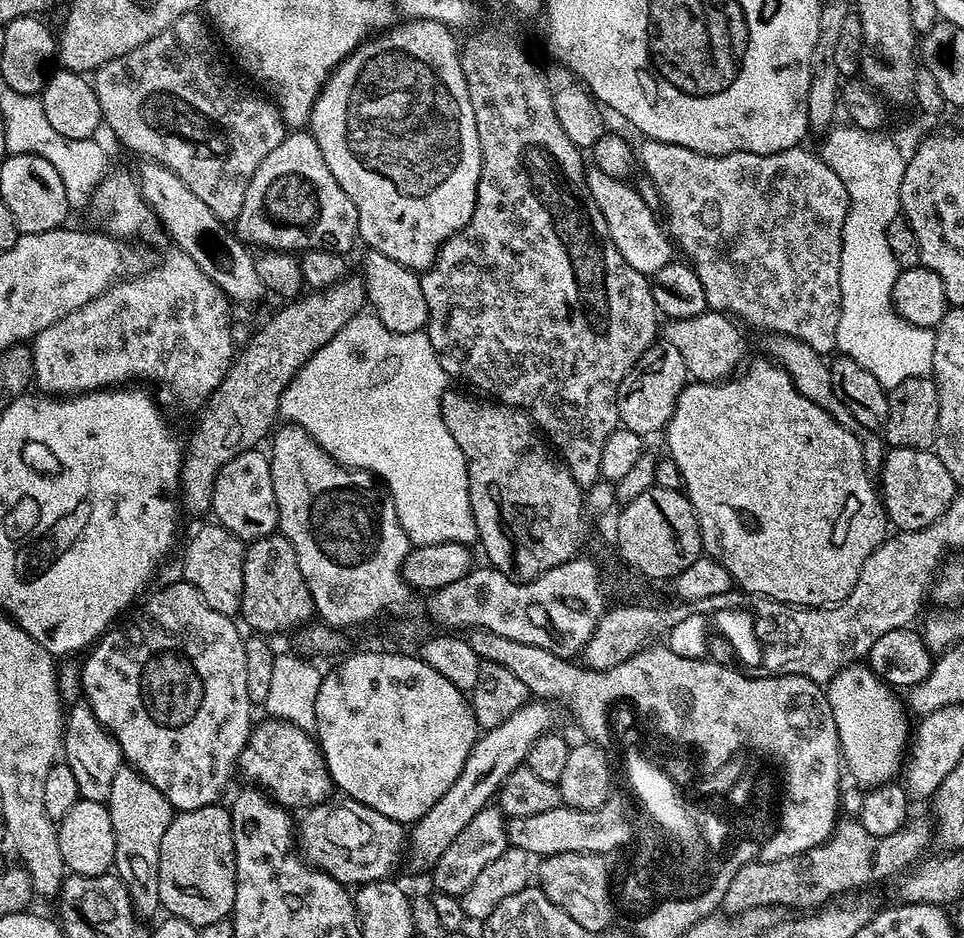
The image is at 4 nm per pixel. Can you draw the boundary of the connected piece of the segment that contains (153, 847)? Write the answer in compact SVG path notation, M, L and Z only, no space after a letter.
M121 766L114 774L110 794L106 801L110 822L114 826L114 872L126 886L132 904L141 917L149 918L161 911L158 894L158 854L162 850L162 837L174 815L172 803L131 766Z

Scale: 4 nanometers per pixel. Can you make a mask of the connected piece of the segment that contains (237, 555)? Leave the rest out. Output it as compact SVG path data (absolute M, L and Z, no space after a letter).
M215 522L204 524L192 536L184 552L184 576L187 583L198 590L198 594L218 614L235 617L242 602L242 566L245 541L239 540L233 532Z

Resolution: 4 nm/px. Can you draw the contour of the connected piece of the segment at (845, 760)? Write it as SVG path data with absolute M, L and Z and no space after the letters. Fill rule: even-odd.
M860 662L843 668L835 678L828 681L826 691L830 710L834 714L834 726L838 730L842 764L847 775L849 772L858 783L864 784L865 789L877 788L880 784L895 781L906 759L906 749L910 744L910 724L908 728L908 720L904 717L906 708L901 697L899 700L895 696L897 693L888 684Z

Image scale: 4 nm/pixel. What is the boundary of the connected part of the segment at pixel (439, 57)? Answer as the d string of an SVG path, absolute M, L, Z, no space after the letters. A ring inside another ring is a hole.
M405 20L365 40L332 71L312 104L312 113L307 123L312 136L318 142L318 150L322 150L322 158L326 158L326 166L330 166L330 174L334 174L334 182L338 182L338 186L346 190L346 198L350 198L350 202L354 202L358 210L359 239L365 240L371 251L386 254L386 258L394 258L394 262L413 270L429 268L435 262L441 246L455 232L461 232L468 225L476 205L482 154L474 106L470 106L470 90L466 90L466 78L462 74L462 48L458 40L456 44L456 36L453 29L437 20Z

